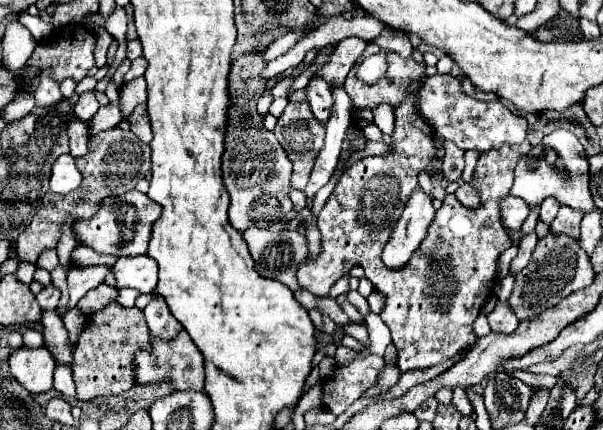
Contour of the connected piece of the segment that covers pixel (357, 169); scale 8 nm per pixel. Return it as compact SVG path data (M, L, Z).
M413 83L409 99L395 107L395 131L391 135L393 143L389 145L393 153L365 157L343 171L317 219L321 251L315 259L305 259L297 269L299 285L317 297L325 297L341 275L349 273L355 265L363 265L367 279L387 299L381 319L391 329L393 345L397 347L397 367L401 373L435 367L453 359L477 341L471 325L481 313L485 301L491 297L491 289L497 281L495 267L499 255L513 245L513 239L501 221L501 199L509 195L517 161L543 139L541 131L529 131L525 141L519 145L503 145L481 153L473 175L481 207L467 209L449 195L437 211L427 237L411 255L411 261L407 261L403 269L387 269L381 261L383 247L417 187L417 169L427 169L437 151L433 131L415 107L417 87L419 85Z

